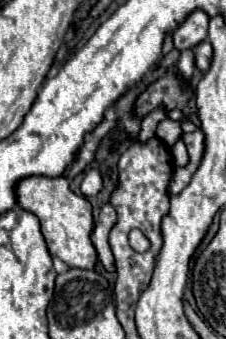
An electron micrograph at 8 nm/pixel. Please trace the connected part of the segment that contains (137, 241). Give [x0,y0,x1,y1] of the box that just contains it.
[129,230,149,252]

